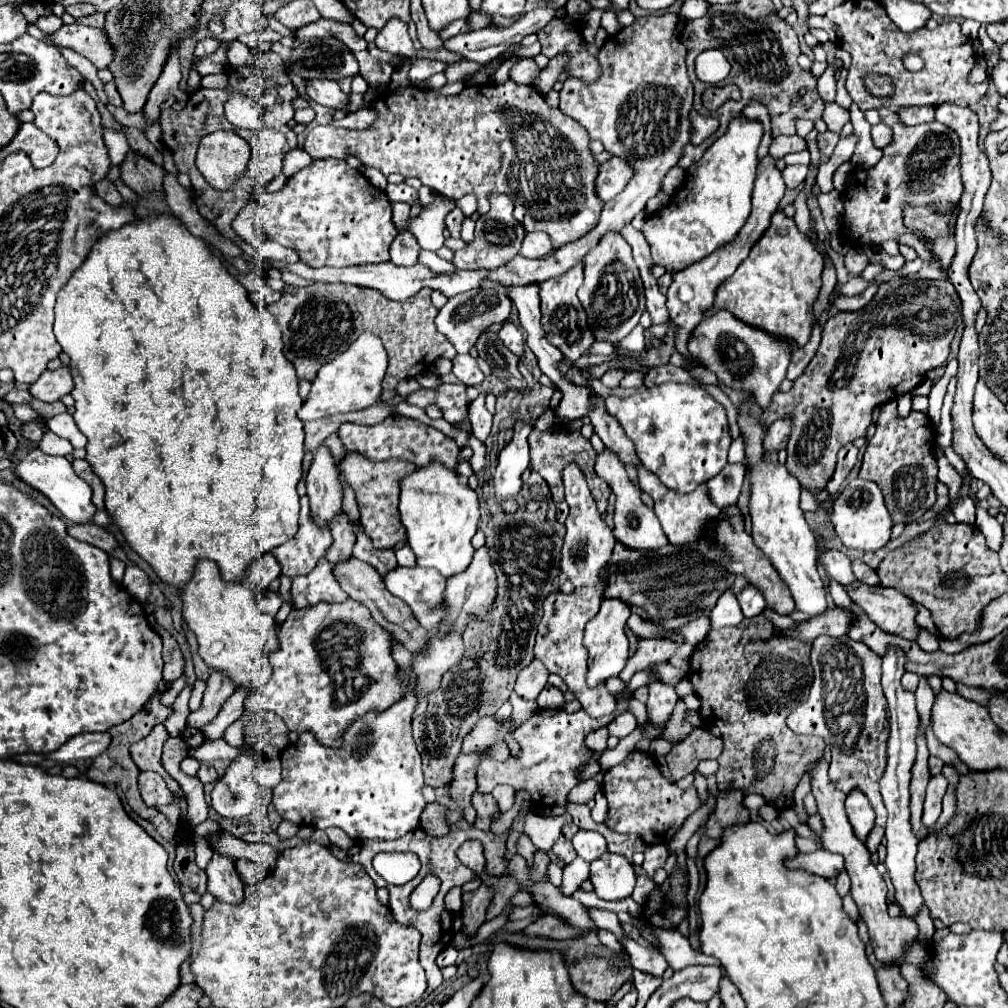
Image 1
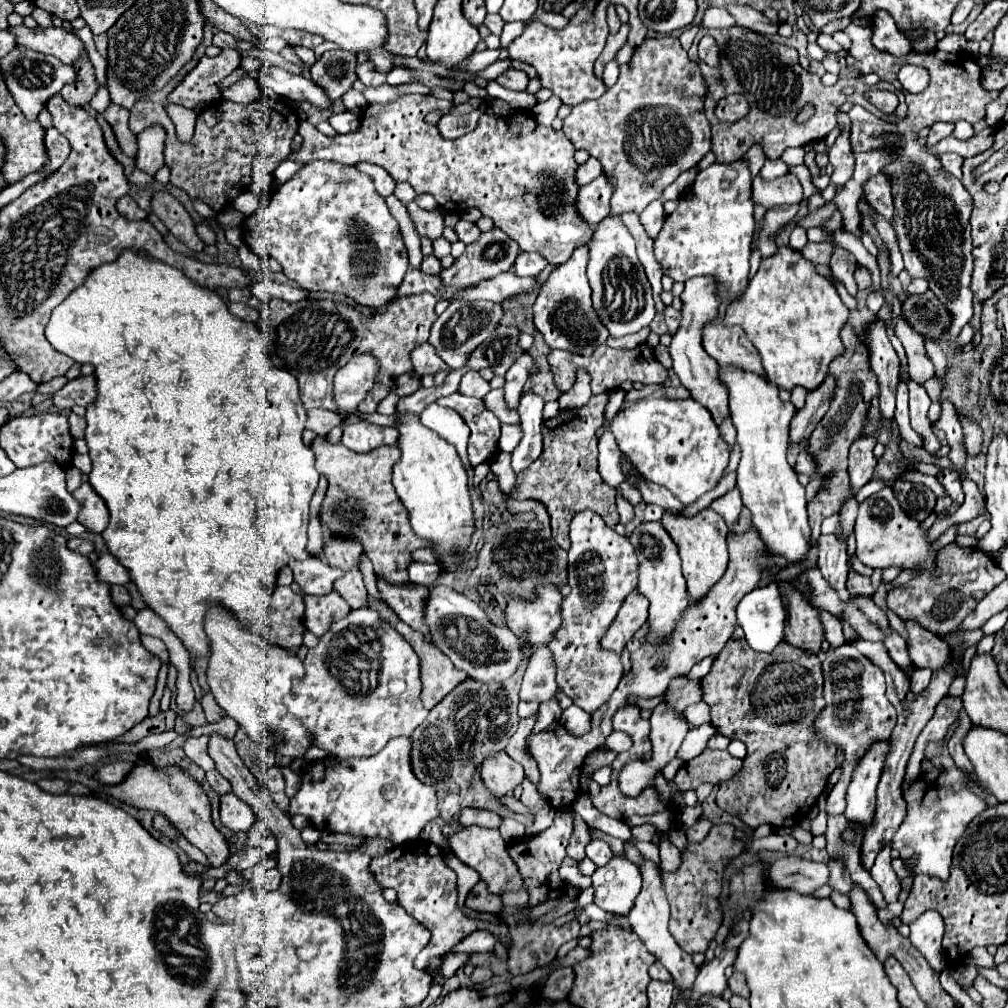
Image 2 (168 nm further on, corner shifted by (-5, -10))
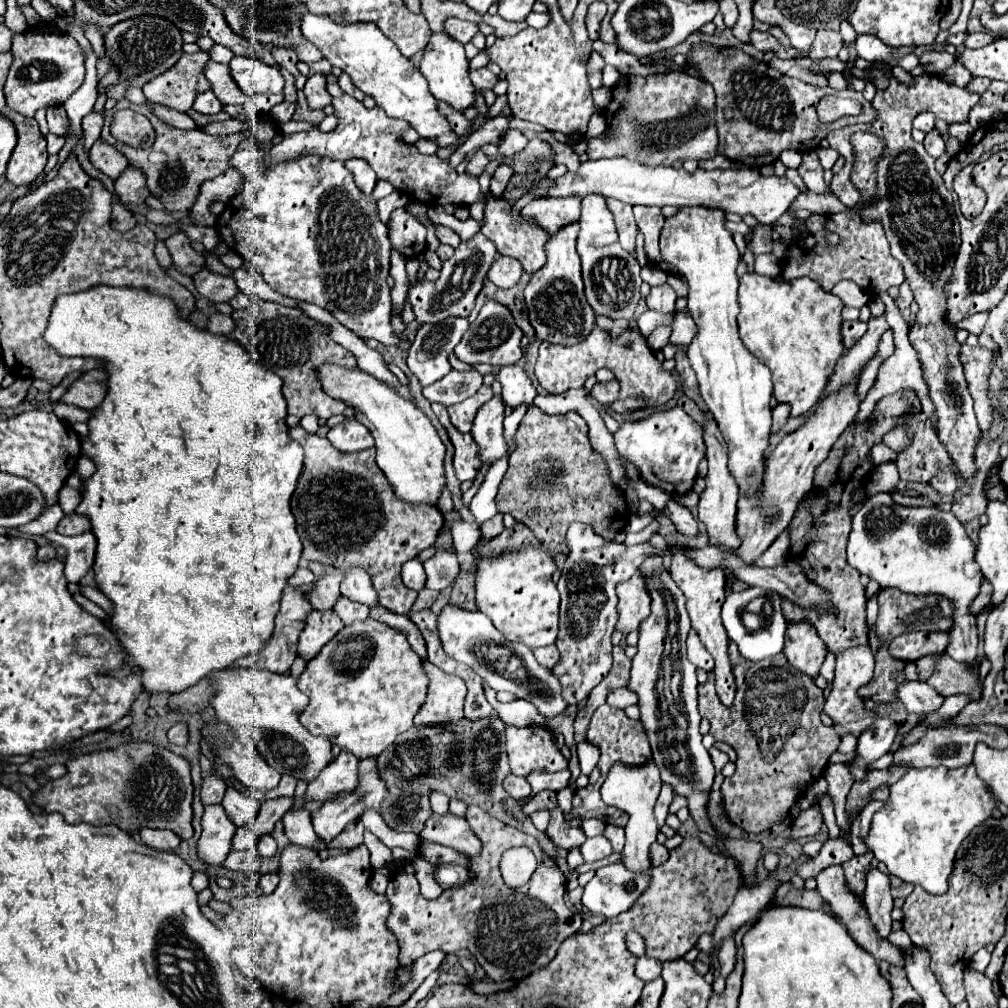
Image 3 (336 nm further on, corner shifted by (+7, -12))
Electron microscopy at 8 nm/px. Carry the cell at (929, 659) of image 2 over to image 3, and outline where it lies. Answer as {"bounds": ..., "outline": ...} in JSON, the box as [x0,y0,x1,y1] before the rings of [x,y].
{"bounds":[928,652,980,700],"outline":[[[946,652],[940,656],[934,656],[936,660],[936,670],[928,678],[928,684],[936,688],[942,696],[950,694],[970,694],[972,700],[980,698],[980,688],[978,688],[978,672],[970,672],[966,664],[958,664],[952,660]]]}

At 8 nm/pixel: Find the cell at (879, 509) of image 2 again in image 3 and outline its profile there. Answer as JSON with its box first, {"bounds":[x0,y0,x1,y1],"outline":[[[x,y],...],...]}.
{"bounds":[848,492,982,670],"outline":[[[888,492],[870,496],[852,520],[848,540],[848,564],[876,580],[882,588],[898,588],[906,594],[942,594],[954,602],[954,626],[946,652],[978,670],[976,618],[968,610],[978,594],[982,572],[974,562],[976,546],[968,540],[962,522],[952,512],[930,508],[906,508],[894,504]]]}

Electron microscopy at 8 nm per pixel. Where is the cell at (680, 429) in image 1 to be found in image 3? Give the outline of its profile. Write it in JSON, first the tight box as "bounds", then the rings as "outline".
{"bounds":[614,406,706,496],"outline":[[[678,406],[642,420],[624,420],[614,432],[614,444],[618,454],[638,468],[646,484],[662,488],[670,496],[682,496],[692,490],[698,478],[698,466],[706,458],[702,426]]]}

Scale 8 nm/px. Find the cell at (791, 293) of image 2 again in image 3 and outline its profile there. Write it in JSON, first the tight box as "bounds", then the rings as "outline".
{"bounds":[738,274,844,416],"outline":[[[744,274],[740,278],[740,314],[738,314],[738,334],[740,340],[746,344],[748,352],[756,356],[762,364],[766,364],[772,370],[772,382],[774,382],[774,398],[778,402],[788,402],[792,406],[790,416],[804,414],[810,410],[824,386],[828,376],[834,370],[836,360],[844,354],[842,338],[840,338],[840,324],[842,324],[842,300],[826,290],[822,290],[814,280],[810,278],[796,278],[796,280],[780,280],[766,278],[760,274]]]}

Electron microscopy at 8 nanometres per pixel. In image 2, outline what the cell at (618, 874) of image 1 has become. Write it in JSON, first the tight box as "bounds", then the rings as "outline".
{"bounds":[592,856,642,916],"outline":[[[614,856],[606,866],[596,868],[596,872],[592,874],[592,884],[594,902],[602,910],[626,916],[632,910],[636,896],[640,894],[642,878],[636,864],[626,858]]]}

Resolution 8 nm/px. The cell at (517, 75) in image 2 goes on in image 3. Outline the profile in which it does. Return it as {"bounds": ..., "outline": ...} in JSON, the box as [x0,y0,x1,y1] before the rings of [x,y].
{"bounds":[470,68,498,88],"outline":[[[482,68],[478,72],[472,72],[470,78],[472,78],[472,82],[474,82],[476,88],[484,88],[484,86],[486,88],[494,88],[494,84],[498,82],[498,78],[492,72],[488,72],[486,68]]]}

